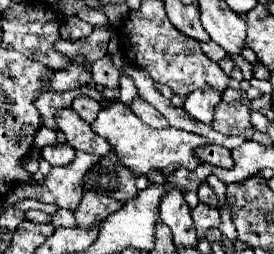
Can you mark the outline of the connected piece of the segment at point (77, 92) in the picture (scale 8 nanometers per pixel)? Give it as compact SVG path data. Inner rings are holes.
M82 86L82 88L74 88L74 90L66 90L66 92L42 92L40 98L34 102L40 116L42 116L42 122L46 128L56 128L56 120L54 120L54 112L60 110L60 108L70 108L72 100L78 98L78 96L90 96L98 102L104 102L106 98L96 90L96 88L90 88L90 86Z

